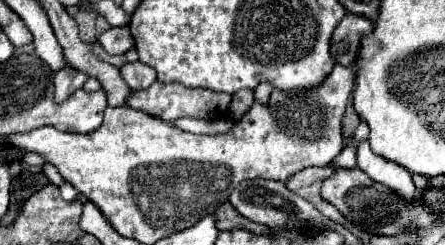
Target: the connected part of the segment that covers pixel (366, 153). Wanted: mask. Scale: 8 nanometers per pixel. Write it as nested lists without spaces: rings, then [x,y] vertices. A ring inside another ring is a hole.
[[[367,140],[361,142],[357,148],[357,166],[365,174],[369,174],[371,180],[393,188],[401,198],[405,198],[405,200],[415,198],[417,188],[411,182],[411,174],[407,170],[403,170],[403,166],[397,166],[393,162],[387,162],[385,158],[373,154]]]

